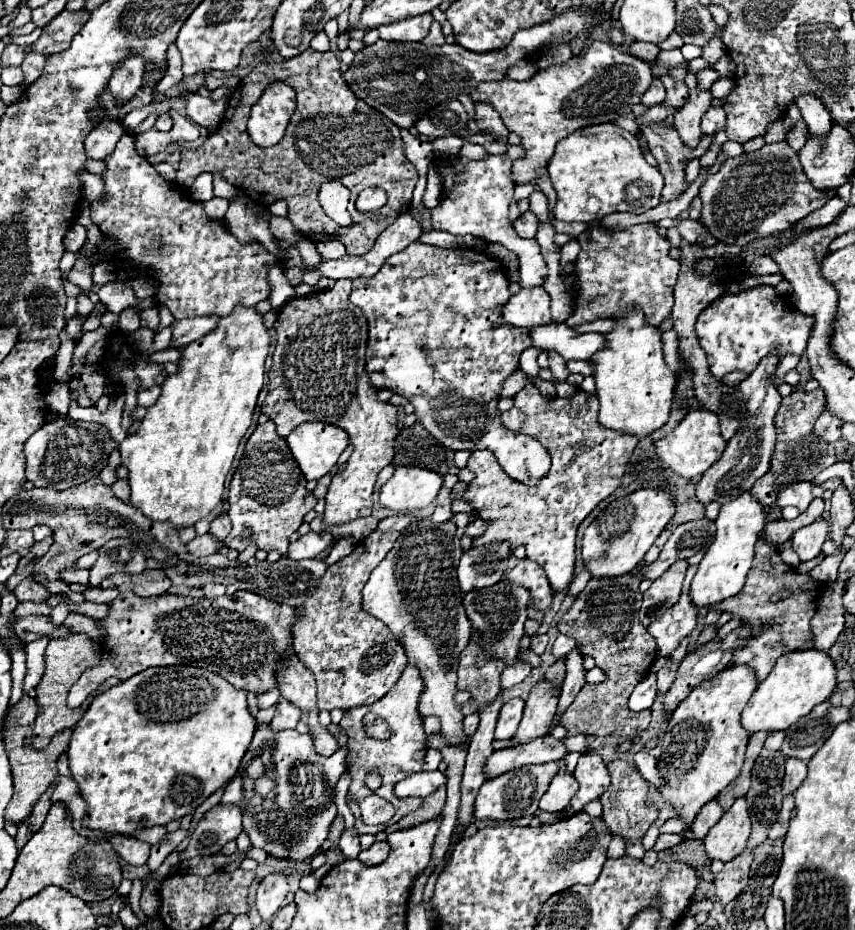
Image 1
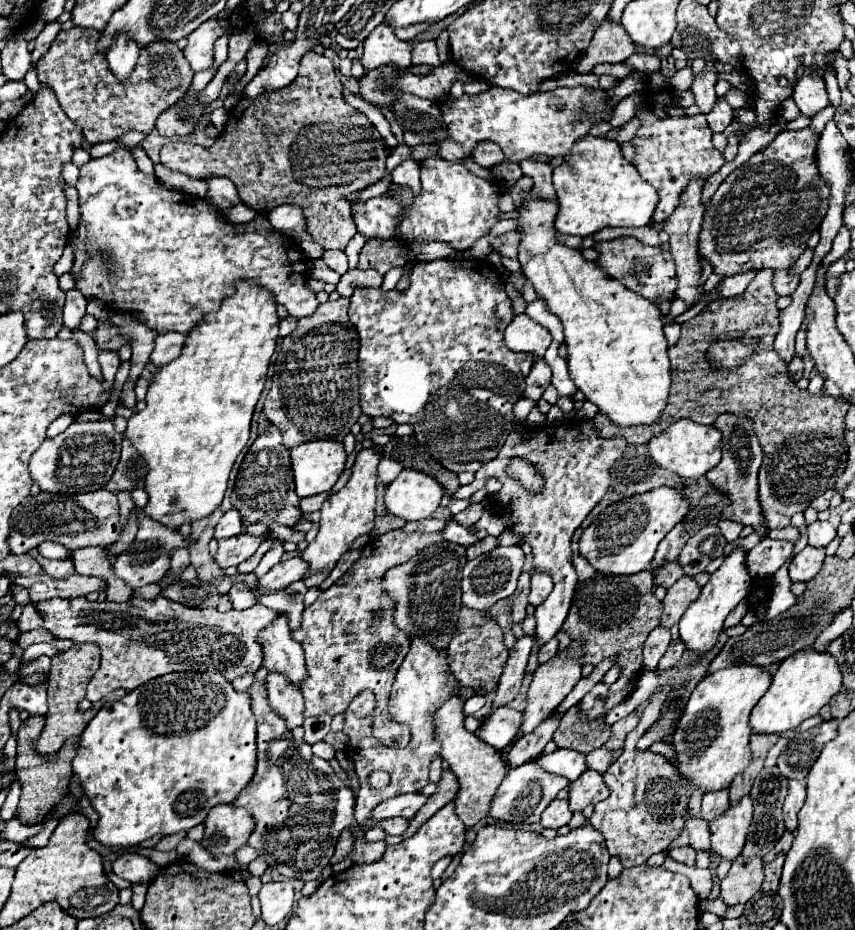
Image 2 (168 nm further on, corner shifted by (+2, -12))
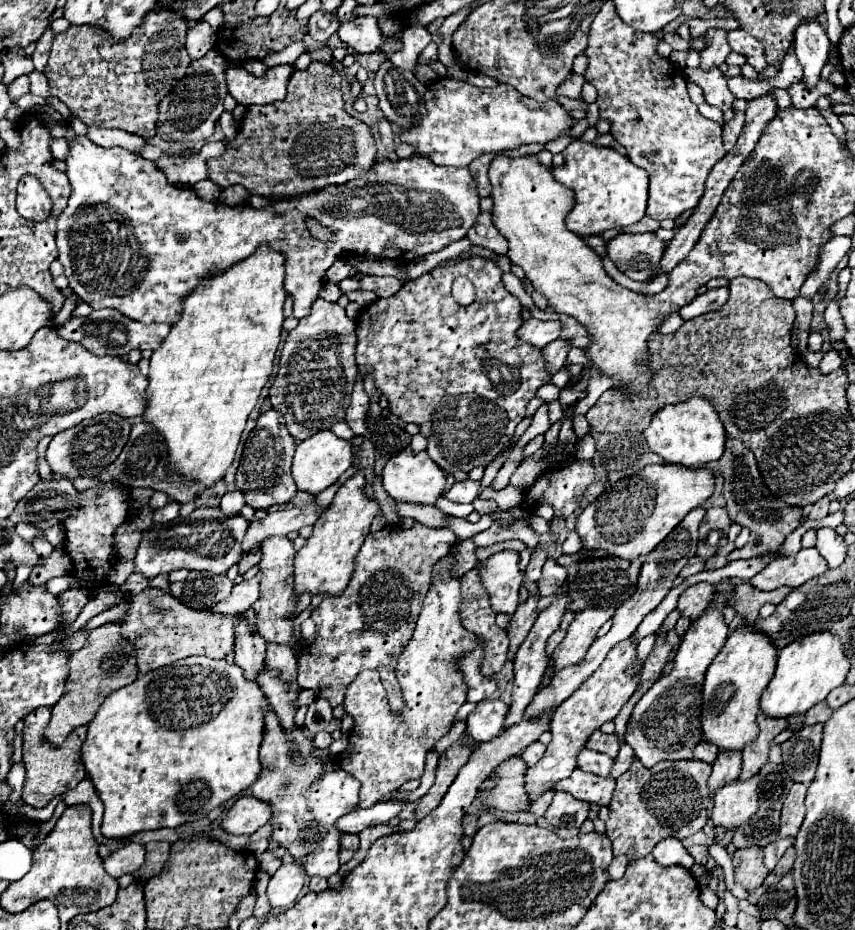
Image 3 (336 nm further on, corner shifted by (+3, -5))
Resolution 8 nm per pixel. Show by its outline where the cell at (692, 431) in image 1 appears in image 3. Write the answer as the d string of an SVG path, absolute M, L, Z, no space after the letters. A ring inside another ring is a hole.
M692 397L676 405L666 405L652 415L652 423L644 429L648 447L658 453L666 463L684 467L704 467L706 463L718 461L724 453L726 433L716 409L702 397Z

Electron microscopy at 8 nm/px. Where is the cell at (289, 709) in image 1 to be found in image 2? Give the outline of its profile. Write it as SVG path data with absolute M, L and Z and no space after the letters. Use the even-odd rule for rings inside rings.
M269 674L267 678L267 696L269 696L269 706L273 712L277 712L285 724L287 730L293 730L303 724L303 696L301 690L295 686L289 686L281 674Z

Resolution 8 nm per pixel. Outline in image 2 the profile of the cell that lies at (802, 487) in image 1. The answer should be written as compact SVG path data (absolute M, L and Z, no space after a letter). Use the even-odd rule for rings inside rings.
M815 520L807 526L807 536L809 536L809 544L811 546L827 546L835 536L835 528L831 526L831 522L821 522Z

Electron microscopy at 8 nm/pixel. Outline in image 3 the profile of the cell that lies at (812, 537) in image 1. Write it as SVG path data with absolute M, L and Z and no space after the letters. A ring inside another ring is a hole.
M800 549L792 557L774 559L768 567L764 567L758 575L752 577L752 585L760 591L774 591L782 585L788 585L794 589L822 575L826 569L828 569L828 563L818 553L818 549Z

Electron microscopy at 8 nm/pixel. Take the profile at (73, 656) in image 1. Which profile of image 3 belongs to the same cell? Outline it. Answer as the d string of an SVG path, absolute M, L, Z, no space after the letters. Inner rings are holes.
M106 623L98 629L92 629L88 641L82 649L72 653L70 659L70 677L66 683L66 693L52 707L52 719L46 727L46 739L54 745L64 743L64 739L80 725L88 725L98 707L104 703L106 695L132 683L138 677L136 667L136 649L120 631L120 623Z

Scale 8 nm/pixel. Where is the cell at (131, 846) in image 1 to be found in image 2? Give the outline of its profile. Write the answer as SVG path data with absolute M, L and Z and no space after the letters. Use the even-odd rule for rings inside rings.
M127 852L113 862L113 872L131 884L151 884L159 874L159 866L137 852Z

